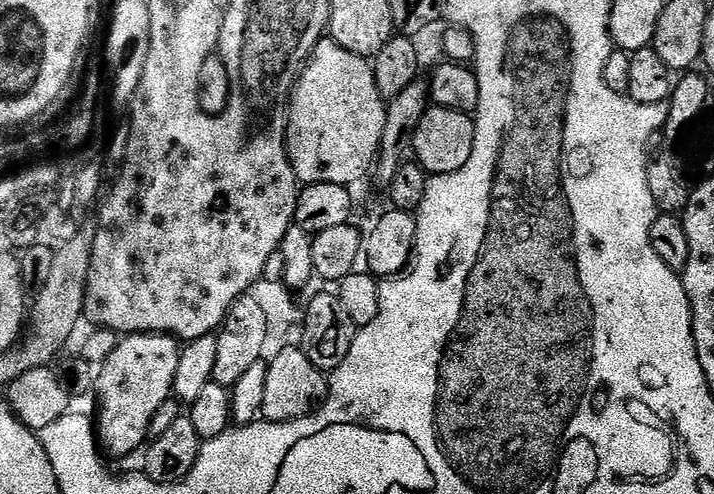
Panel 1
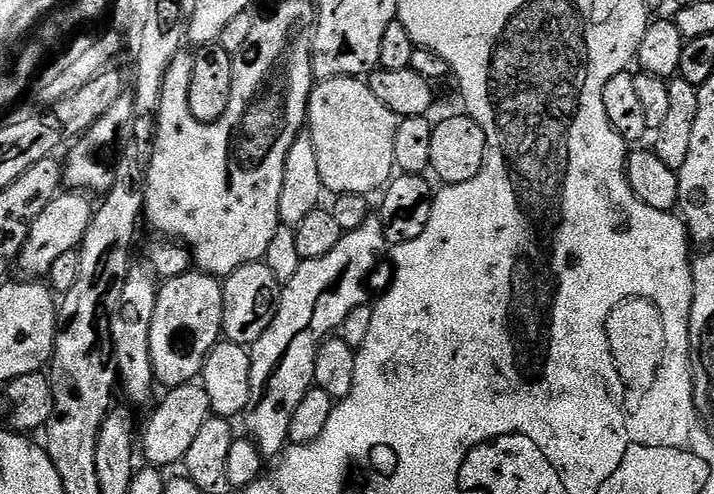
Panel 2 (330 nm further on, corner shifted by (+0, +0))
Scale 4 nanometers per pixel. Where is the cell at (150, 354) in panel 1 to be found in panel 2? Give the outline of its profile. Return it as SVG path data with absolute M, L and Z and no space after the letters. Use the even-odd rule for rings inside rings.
M189 270L184 272L181 276L172 276L170 279L163 281L159 285L156 293L156 305L154 306L154 322L150 326L150 358L152 359L152 369L156 375L157 381L161 385L168 388L177 388L180 384L193 383L203 373L204 363L206 358L210 354L210 350L215 344L221 343L222 329L224 327L224 285L215 276L208 275L207 272L201 272L199 270Z

